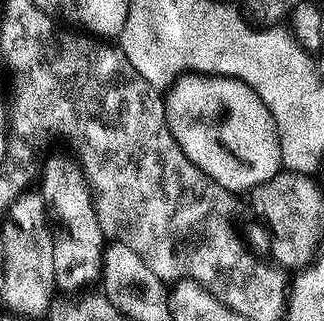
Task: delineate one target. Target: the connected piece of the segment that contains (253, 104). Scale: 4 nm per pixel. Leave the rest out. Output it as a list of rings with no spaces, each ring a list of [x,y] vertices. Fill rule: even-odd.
[[[189,71],[177,78],[164,94],[165,114],[171,127],[171,135],[183,147],[191,163],[195,163],[203,172],[215,179],[225,189],[252,191],[275,174],[281,172],[281,135],[277,120],[263,103],[253,86],[240,77],[214,75],[206,71]]]

